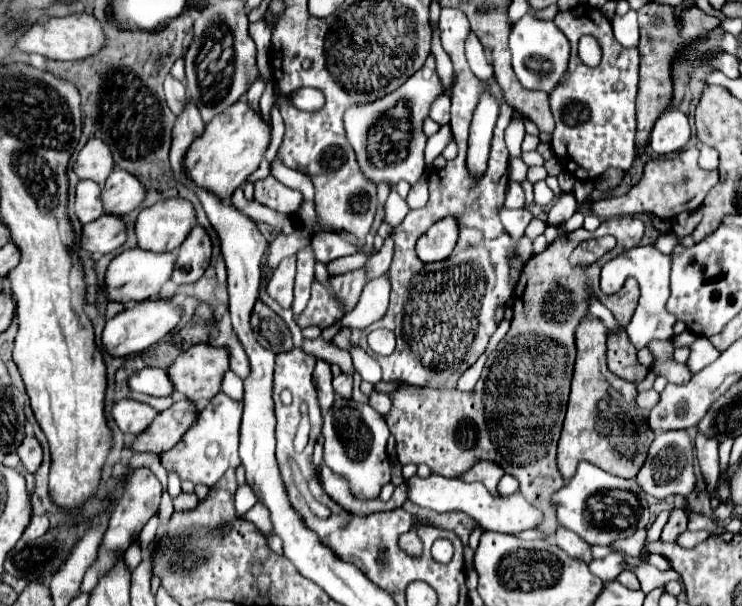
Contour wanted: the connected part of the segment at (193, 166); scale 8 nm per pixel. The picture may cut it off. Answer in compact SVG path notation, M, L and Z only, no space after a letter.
M237 101L229 111L223 111L213 119L201 137L197 137L185 153L183 169L187 177L201 189L213 193L215 197L229 199L237 187L241 187L247 177L259 167L267 147L269 147L269 127L263 117L257 115L247 101Z

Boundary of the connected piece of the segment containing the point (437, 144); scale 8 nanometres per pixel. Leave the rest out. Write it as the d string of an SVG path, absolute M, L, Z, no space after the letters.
M443 125L439 129L439 133L435 133L433 137L429 137L427 141L427 149L425 149L425 169L429 171L431 169L431 161L441 155L441 151L447 147L447 143L453 139L453 133L451 133L451 127L449 125Z

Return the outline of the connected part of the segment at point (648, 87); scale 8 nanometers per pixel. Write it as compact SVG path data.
M649 3L643 9L639 9L639 29L641 29L641 41L639 41L641 73L639 73L639 93L637 93L637 151L639 153L647 147L653 123L671 105L671 91L673 91L671 61L675 51L683 45L695 43L699 37L705 35L705 31L721 25L721 19L707 15L701 9L687 9L681 13L681 19L683 19L683 29L677 31L671 5Z

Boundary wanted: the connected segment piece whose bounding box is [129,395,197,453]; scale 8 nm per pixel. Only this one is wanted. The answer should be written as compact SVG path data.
M177 395L175 403L167 411L159 413L153 423L129 443L129 449L135 453L169 451L183 437L183 433L193 427L193 423L197 423L197 405Z

